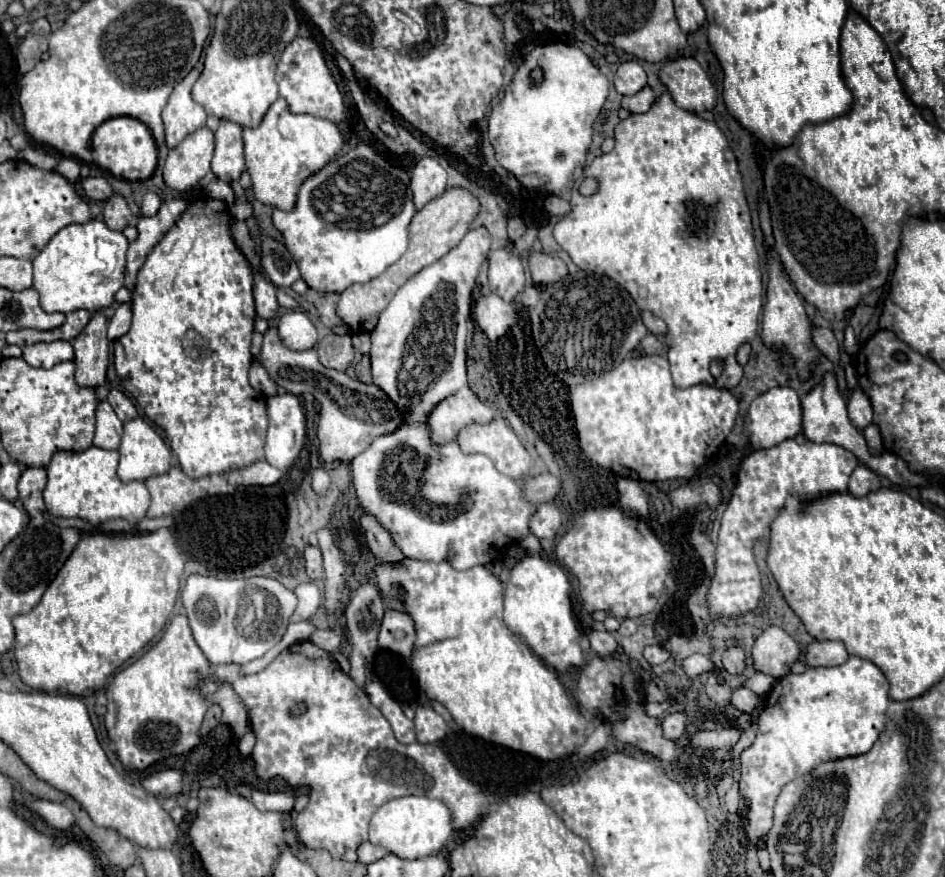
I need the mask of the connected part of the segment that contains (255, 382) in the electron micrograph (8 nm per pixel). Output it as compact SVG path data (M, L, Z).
M255 361L255 363L251 365L251 369L249 369L249 383L251 383L251 387L253 387L255 391L263 393L265 397L271 397L271 395L277 393L275 381L269 377L267 369L265 369L261 363L257 363L257 361Z

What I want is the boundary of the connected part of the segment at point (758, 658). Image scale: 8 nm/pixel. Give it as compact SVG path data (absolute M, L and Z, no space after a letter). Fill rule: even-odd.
M769 627L755 639L753 645L755 671L767 673L775 679L789 673L789 667L799 659L799 645L781 627Z

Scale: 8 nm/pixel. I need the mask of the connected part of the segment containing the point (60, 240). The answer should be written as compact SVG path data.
M91 219L85 225L67 225L63 227L47 247L33 259L33 287L41 297L43 311L47 313L71 313L77 309L101 311L115 301L115 293L123 287L125 273L125 253L129 241L121 231L111 231L103 221Z

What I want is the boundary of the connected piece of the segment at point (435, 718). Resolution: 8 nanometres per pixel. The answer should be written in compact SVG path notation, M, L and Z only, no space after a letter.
M419 707L415 713L415 731L419 743L435 743L441 741L447 733L445 719L435 713L431 707Z

